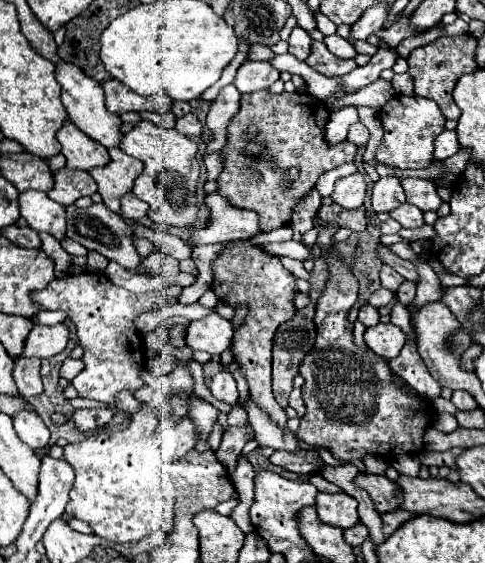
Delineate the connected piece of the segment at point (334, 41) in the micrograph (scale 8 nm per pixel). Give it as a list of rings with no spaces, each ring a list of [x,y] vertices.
[[[336,34],[326,36],[323,41],[328,49],[340,59],[351,59],[357,55],[354,46]]]

